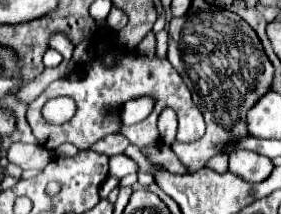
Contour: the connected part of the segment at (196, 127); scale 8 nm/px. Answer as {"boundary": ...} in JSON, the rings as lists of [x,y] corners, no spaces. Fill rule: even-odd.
{"boundary":[[[101,33],[93,39],[95,45],[95,57],[83,65],[83,73],[79,75],[77,81],[53,81],[33,103],[29,103],[27,109],[27,121],[33,129],[33,135],[37,137],[39,145],[47,147],[49,151],[55,151],[59,145],[63,143],[71,143],[79,149],[89,149],[93,143],[97,143],[101,137],[119,131],[123,133],[133,145],[137,145],[139,149],[145,147],[153,147],[159,143],[159,131],[157,131],[157,117],[161,113],[161,109],[165,105],[173,107],[178,118],[178,129],[176,139],[179,143],[189,143],[189,141],[197,141],[199,137],[203,137],[205,133],[205,121],[201,111],[195,107],[195,103],[191,101],[191,93],[185,85],[185,81],[181,79],[181,75],[171,67],[171,63],[167,59],[157,59],[153,49],[155,49],[155,35],[147,33],[145,39],[137,45],[135,51],[131,51],[129,55],[121,55],[117,59],[117,63],[113,67],[105,67],[101,57],[105,53],[111,51],[109,45],[109,37]],[[61,95],[69,95],[71,99],[75,99],[77,103],[77,113],[75,117],[65,123],[65,125],[49,125],[45,123],[45,119],[41,117],[41,107],[47,99],[51,97],[61,97]],[[133,97],[153,97],[155,99],[155,111],[143,119],[137,125],[125,127],[121,123],[121,119],[105,119],[105,109],[113,107],[113,105],[123,105],[125,101],[133,99]]]}

